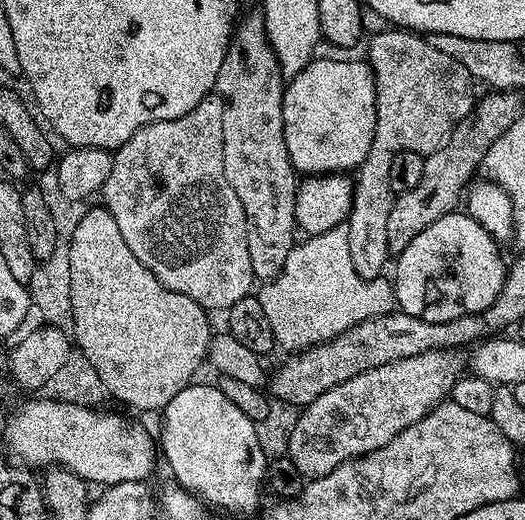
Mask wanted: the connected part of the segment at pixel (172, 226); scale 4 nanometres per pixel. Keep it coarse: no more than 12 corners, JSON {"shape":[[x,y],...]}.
{"shape":[[224,99],[113,151],[103,206],[209,313],[255,286]]}

